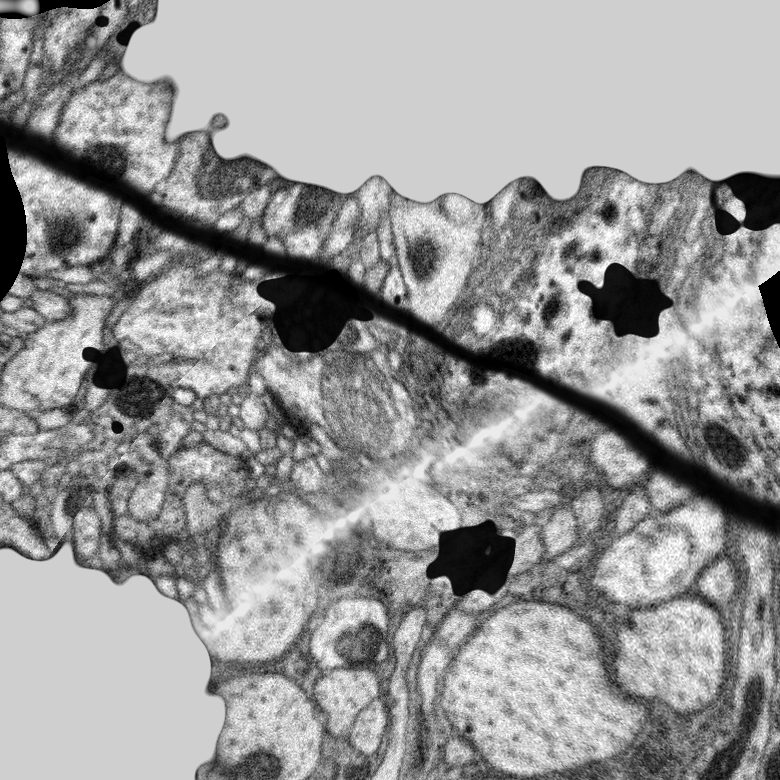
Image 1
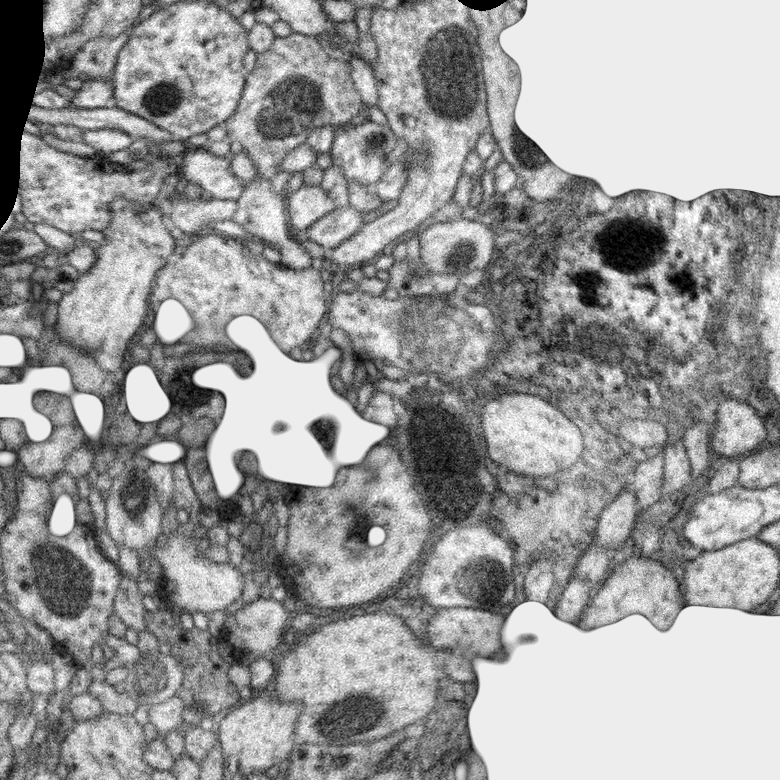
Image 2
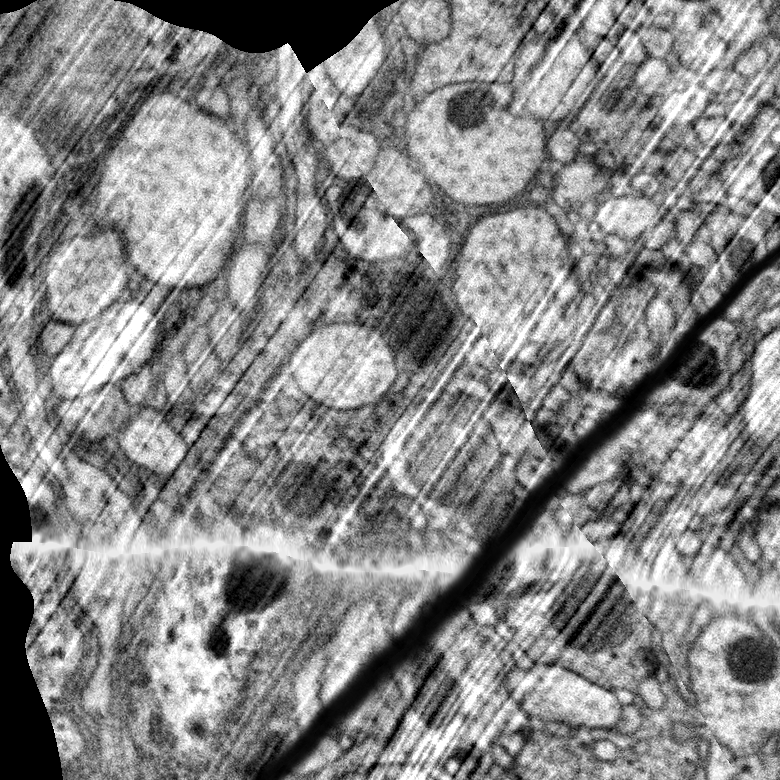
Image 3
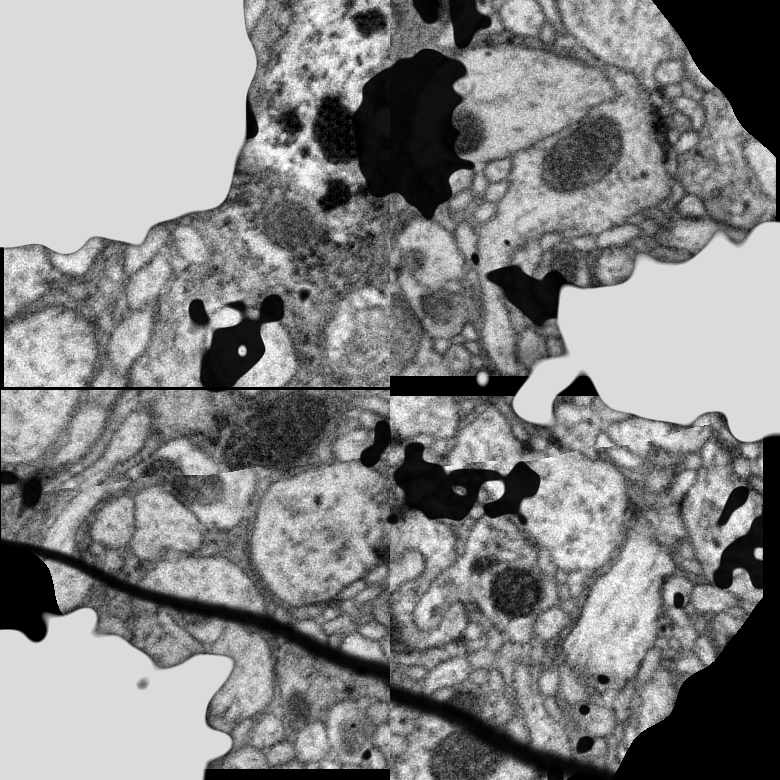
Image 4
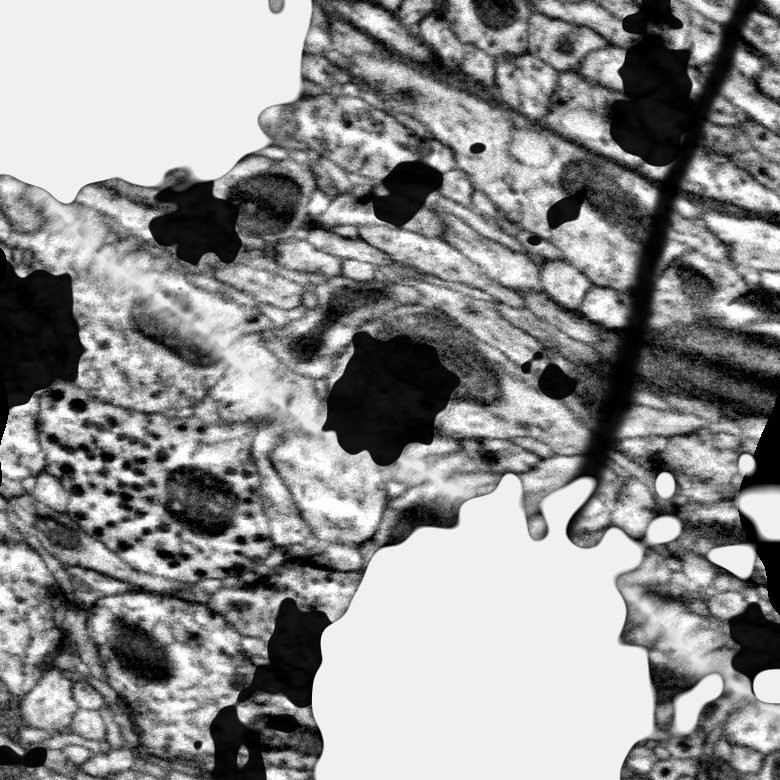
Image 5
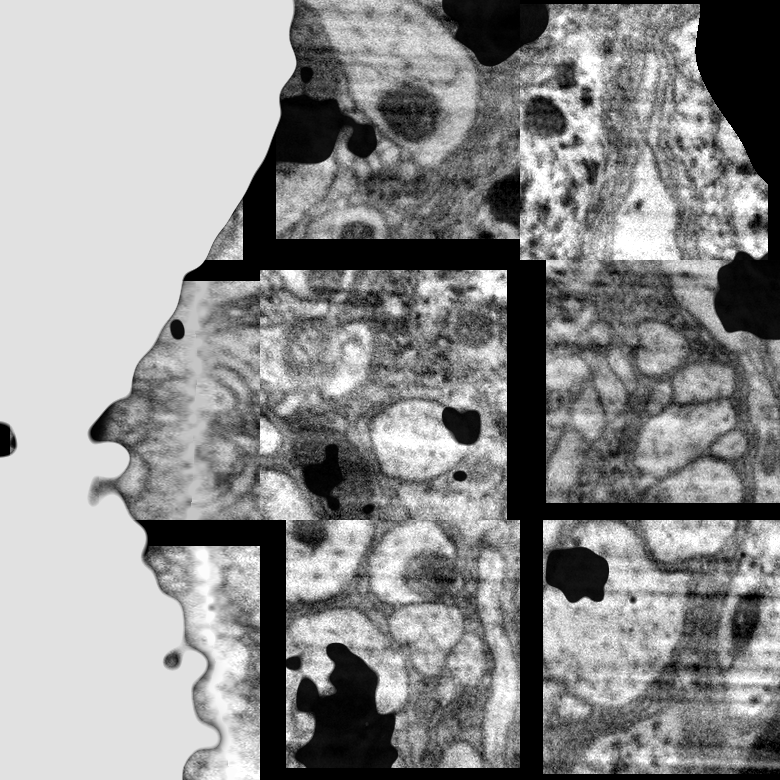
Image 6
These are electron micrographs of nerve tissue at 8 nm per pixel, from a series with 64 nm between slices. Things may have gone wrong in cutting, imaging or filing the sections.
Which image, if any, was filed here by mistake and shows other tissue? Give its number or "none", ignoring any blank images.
5

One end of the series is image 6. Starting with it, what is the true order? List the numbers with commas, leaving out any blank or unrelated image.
6, 2, 4, 1, 3

